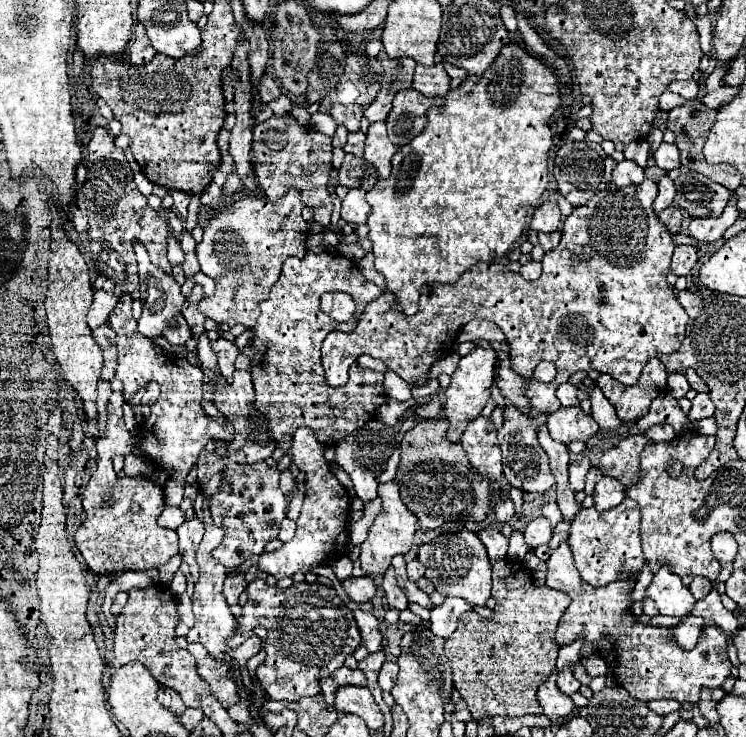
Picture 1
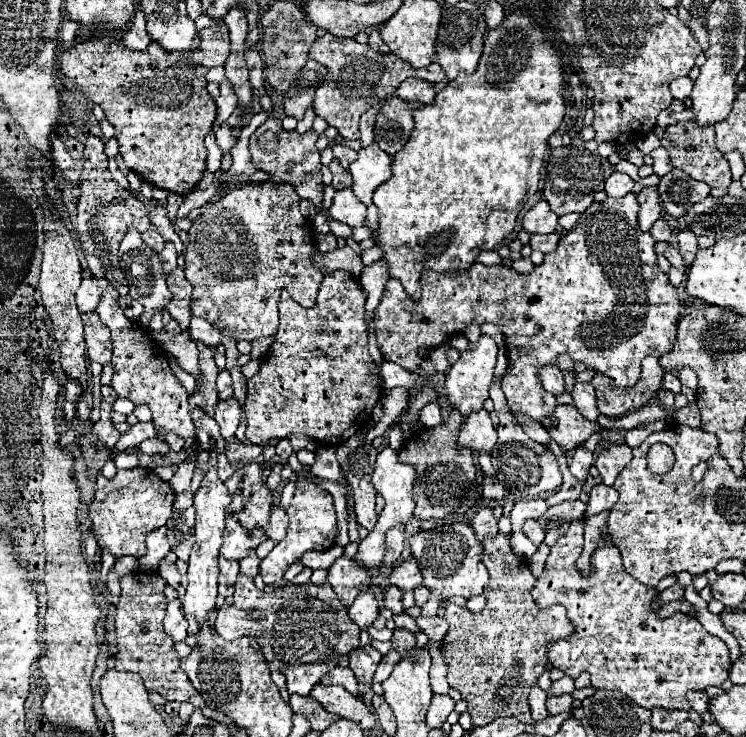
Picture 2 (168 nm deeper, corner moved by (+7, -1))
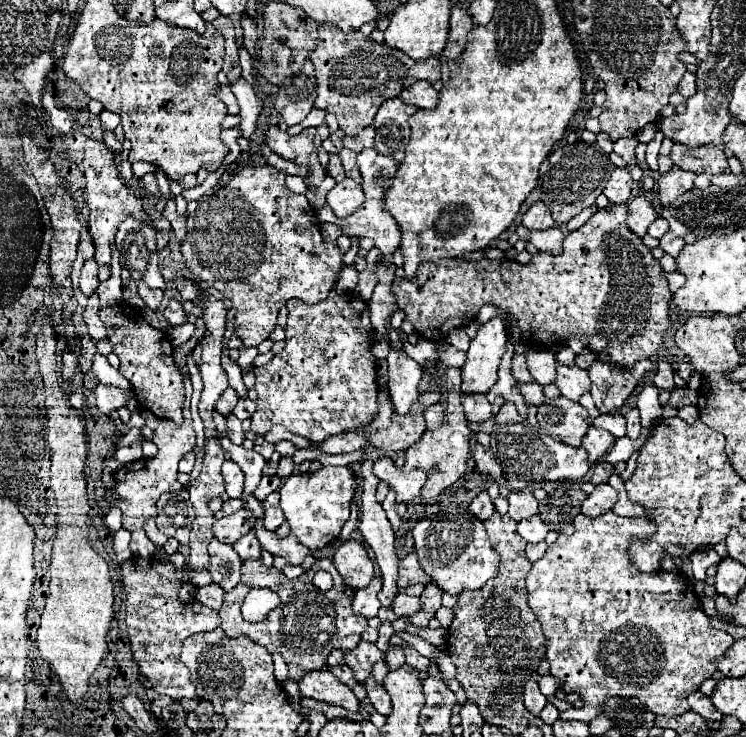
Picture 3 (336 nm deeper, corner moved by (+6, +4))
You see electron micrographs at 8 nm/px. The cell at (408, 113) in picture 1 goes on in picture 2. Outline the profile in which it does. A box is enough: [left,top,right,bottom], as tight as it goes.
[376,97,424,155]

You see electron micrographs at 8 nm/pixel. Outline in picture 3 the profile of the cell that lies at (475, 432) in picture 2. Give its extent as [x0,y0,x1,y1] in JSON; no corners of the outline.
[461,394,491,422]

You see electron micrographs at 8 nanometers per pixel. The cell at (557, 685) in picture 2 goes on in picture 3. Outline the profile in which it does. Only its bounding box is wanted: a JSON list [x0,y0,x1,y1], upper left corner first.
[539,674,559,696]

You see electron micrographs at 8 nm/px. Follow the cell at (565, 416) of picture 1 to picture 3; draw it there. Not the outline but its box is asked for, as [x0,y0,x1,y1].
[537,396,589,448]

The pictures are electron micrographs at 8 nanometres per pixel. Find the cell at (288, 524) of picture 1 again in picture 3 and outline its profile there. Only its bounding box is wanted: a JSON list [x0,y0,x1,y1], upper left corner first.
[263,492,285,530]

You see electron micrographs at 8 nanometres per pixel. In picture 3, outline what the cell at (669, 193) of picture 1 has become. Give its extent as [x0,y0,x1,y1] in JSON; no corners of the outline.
[627,194,657,238]

